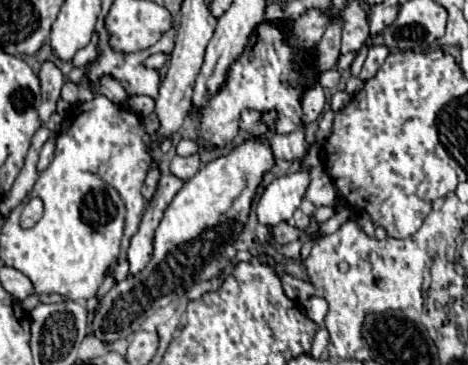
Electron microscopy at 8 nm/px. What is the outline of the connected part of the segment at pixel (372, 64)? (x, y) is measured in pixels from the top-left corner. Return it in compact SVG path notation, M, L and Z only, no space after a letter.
M369 46L369 52L367 52L367 58L365 58L365 64L363 64L359 78L369 80L371 76L375 76L375 72L379 70L379 66L387 58L387 54L389 54L387 46Z

